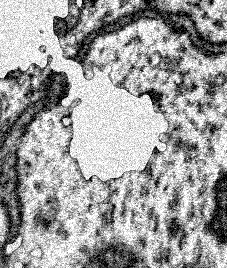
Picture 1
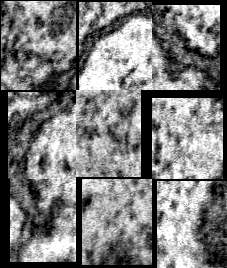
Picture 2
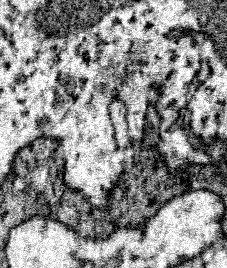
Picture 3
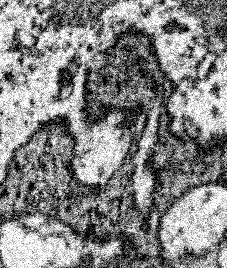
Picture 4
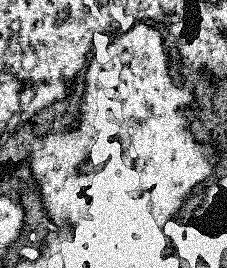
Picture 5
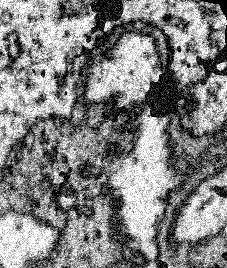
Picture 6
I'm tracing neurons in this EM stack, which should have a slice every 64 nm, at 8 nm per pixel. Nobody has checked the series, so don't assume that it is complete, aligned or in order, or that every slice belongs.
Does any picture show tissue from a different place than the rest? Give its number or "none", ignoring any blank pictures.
none

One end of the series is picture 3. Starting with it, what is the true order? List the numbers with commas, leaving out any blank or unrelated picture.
3, 4, 6, 5, 2, 1

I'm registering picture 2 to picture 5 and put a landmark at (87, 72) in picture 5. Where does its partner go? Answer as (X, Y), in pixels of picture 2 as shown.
(83, 76)

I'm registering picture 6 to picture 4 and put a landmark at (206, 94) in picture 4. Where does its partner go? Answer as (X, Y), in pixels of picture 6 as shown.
(202, 99)

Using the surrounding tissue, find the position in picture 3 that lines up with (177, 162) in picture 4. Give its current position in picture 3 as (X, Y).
(178, 164)

